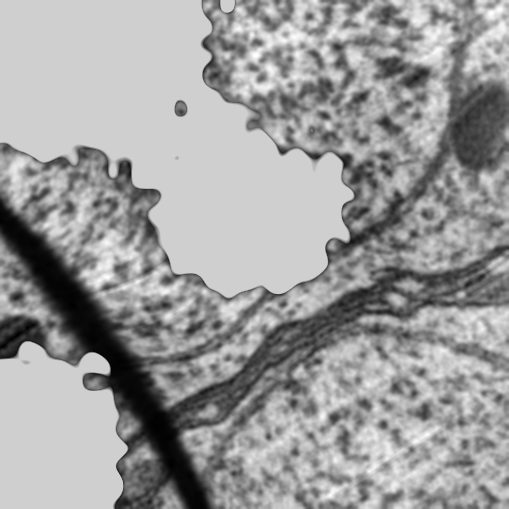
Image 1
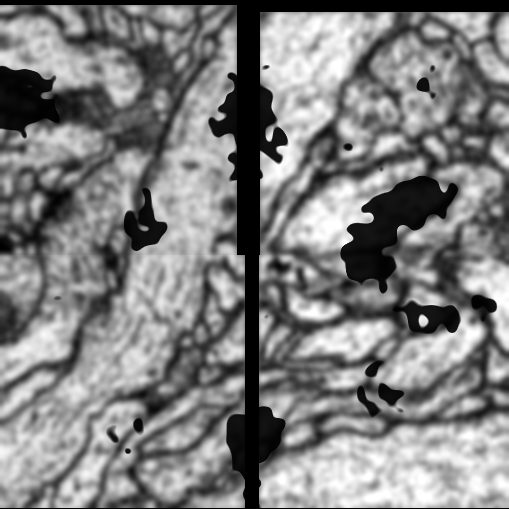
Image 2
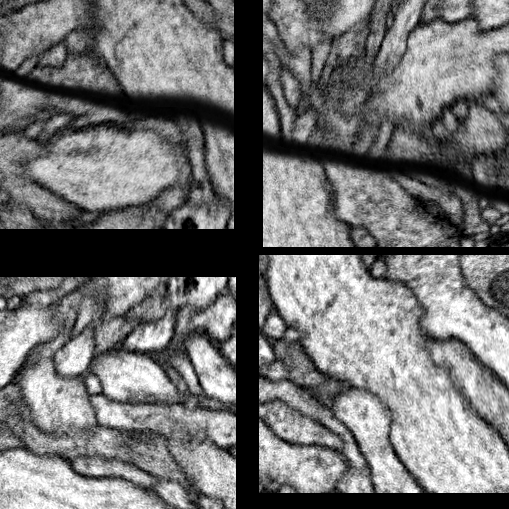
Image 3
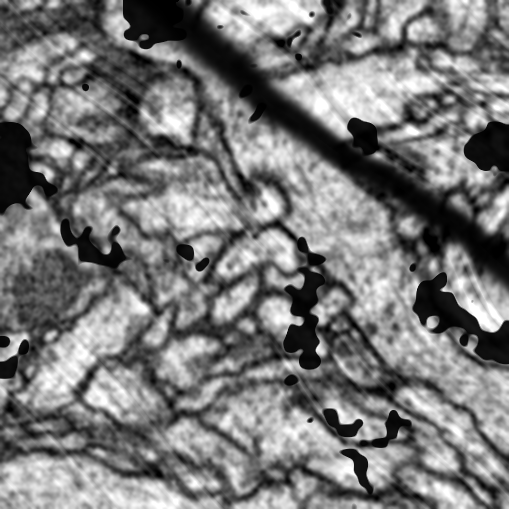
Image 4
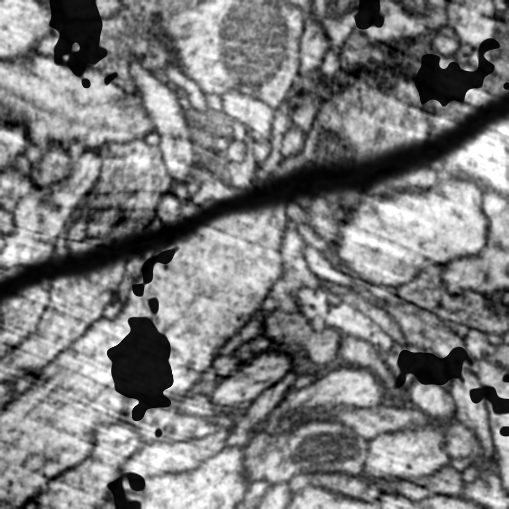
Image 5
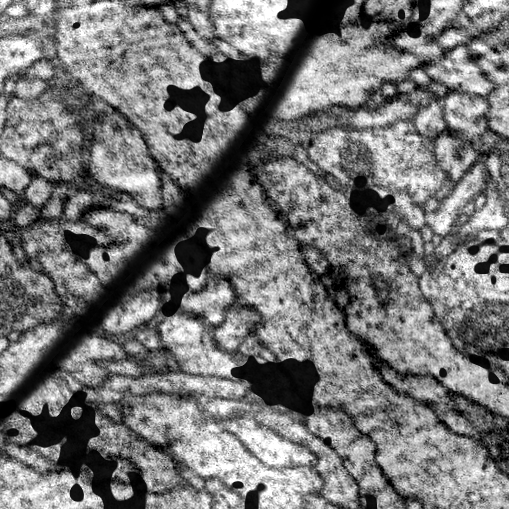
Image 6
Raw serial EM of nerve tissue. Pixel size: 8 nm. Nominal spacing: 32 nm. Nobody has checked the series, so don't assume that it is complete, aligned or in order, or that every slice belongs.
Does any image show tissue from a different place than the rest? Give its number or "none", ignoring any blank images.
1

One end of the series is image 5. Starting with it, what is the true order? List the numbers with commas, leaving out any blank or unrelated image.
5, 3, 2, 6, 4

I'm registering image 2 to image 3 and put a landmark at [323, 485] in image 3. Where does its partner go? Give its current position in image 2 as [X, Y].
[151, 492]

